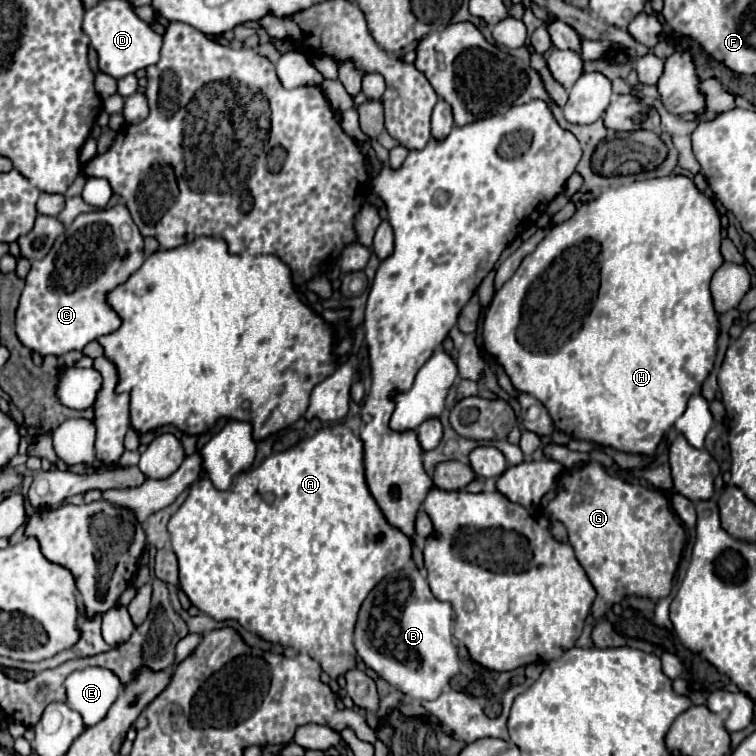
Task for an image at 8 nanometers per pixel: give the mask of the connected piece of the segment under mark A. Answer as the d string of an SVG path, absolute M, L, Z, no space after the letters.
M342 424L326 426L320 432L316 432L312 438L306 438L300 444L296 444L294 448L268 456L258 468L242 472L234 480L234 484L228 490L224 490L224 492L216 490L208 478L202 478L202 480L194 482L192 488L190 488L188 498L184 500L184 504L178 508L178 512L168 522L172 550L178 556L180 586L182 586L184 594L190 598L190 602L198 610L202 610L204 614L212 616L218 622L236 620L248 632L252 632L252 634L256 634L256 636L260 636L260 638L264 638L268 642L290 646L290 648L296 648L298 652L310 654L332 680L336 680L336 676L344 676L348 670L358 666L358 656L356 656L356 648L354 648L352 636L354 636L356 616L358 616L358 610L360 610L362 602L366 600L370 590L388 572L400 570L412 558L412 540L404 532L400 532L398 528L392 528L392 524L388 524L388 520L384 518L382 510L378 508L376 500L372 498L372 494L370 494L370 490L366 486L362 452L364 452L362 440L356 438L350 428L346 428Z

